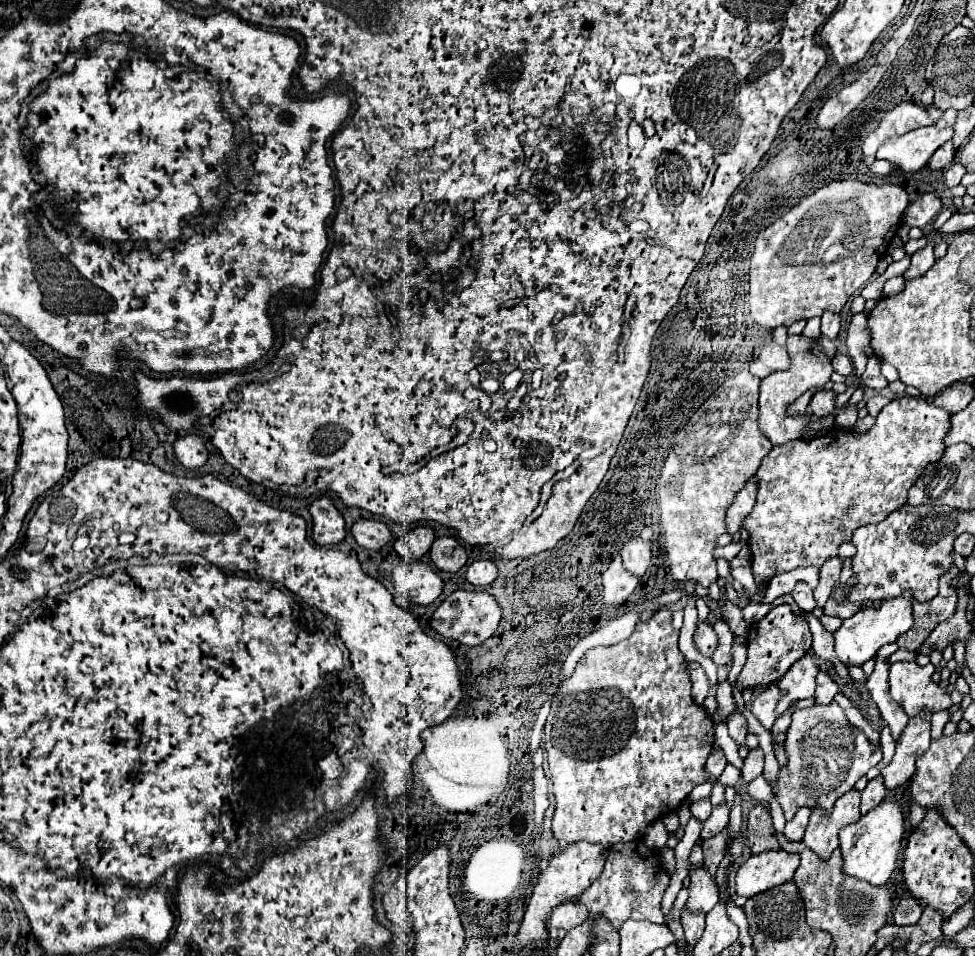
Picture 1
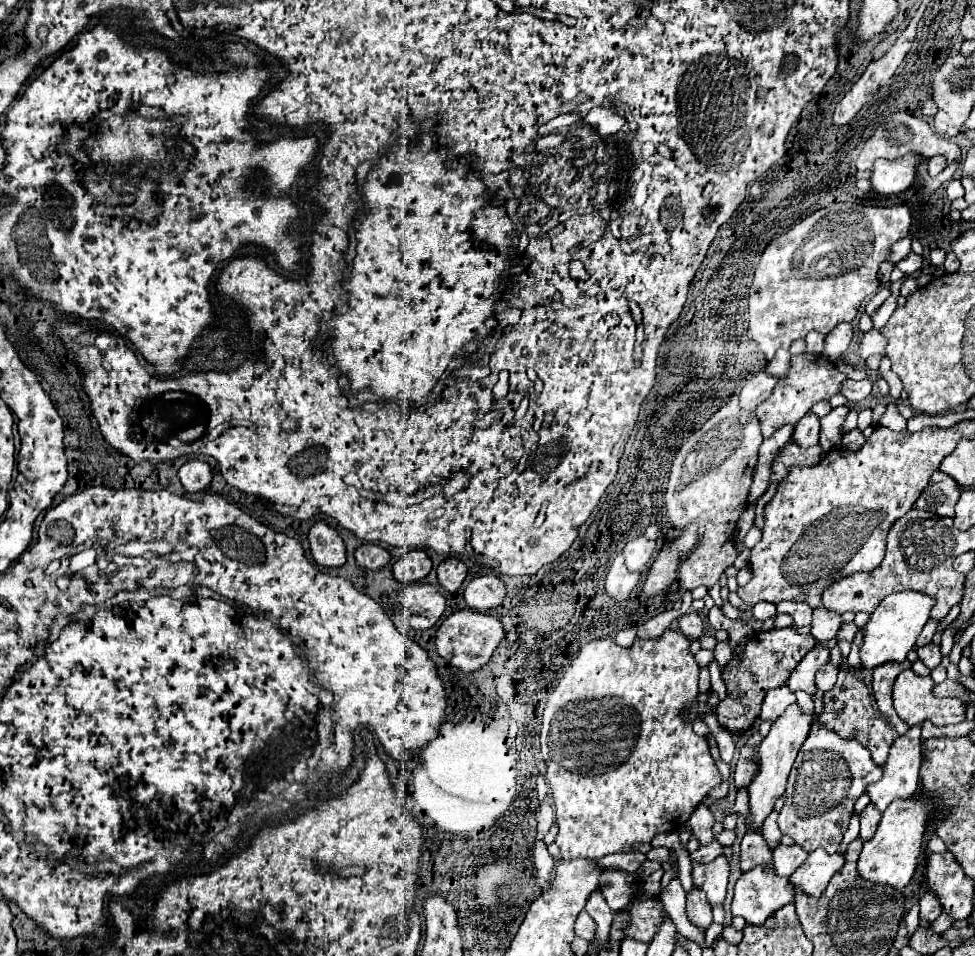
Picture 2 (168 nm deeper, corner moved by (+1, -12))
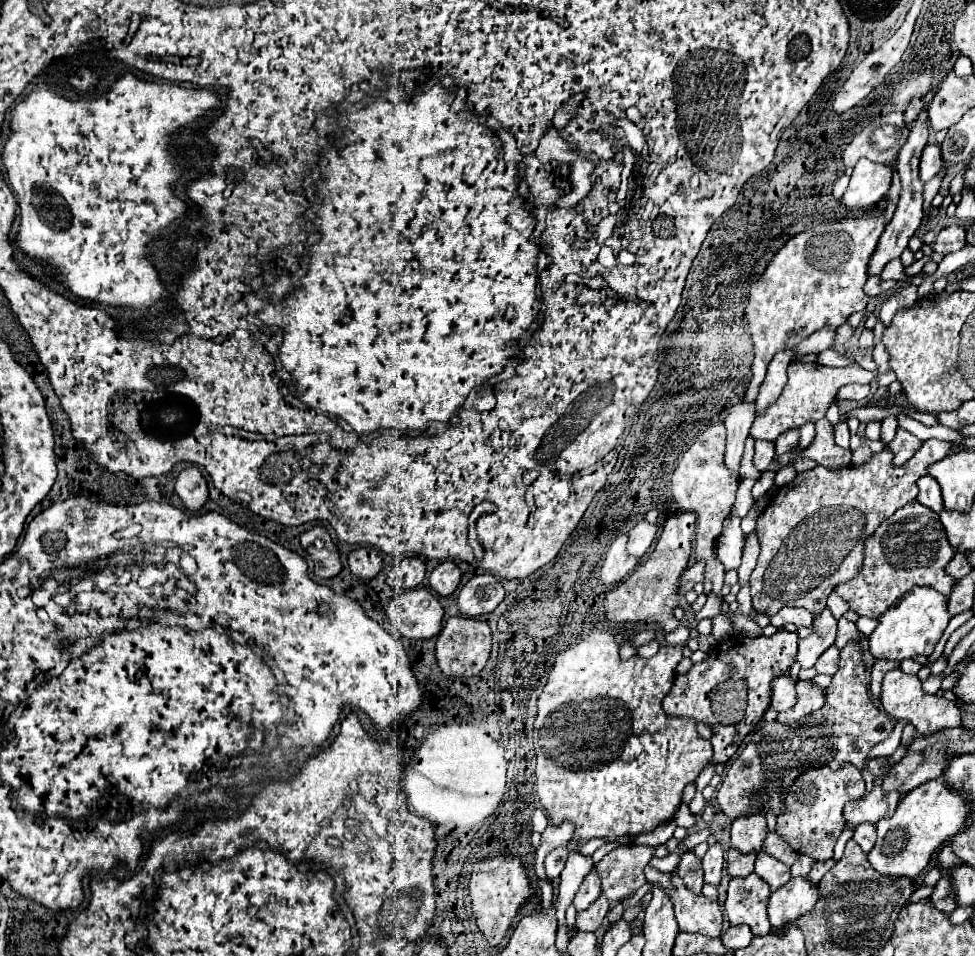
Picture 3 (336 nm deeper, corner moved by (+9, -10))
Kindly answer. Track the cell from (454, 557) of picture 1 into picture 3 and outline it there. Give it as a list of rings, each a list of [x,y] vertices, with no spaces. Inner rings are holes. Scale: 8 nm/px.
[[[446,560],[446,562],[440,562],[432,570],[432,574],[430,574],[430,586],[440,596],[450,596],[456,590],[456,586],[460,584],[460,576],[462,576],[460,568],[454,562]]]

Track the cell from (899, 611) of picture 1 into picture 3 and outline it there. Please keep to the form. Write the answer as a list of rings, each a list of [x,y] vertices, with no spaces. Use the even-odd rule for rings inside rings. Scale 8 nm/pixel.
[[[914,588],[910,590],[910,594],[904,594],[894,606],[890,606],[886,614],[878,616],[878,626],[868,636],[868,650],[874,658],[888,658],[898,662],[916,654],[930,656],[948,622],[950,614],[946,610],[946,598],[934,588]]]

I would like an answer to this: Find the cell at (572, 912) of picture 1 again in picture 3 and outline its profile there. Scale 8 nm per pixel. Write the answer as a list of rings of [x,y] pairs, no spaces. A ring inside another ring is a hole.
[[[602,894],[598,898],[598,902],[594,902],[588,910],[578,912],[576,914],[576,928],[580,932],[596,932],[598,926],[602,924],[602,920],[606,918],[606,912],[610,910],[610,902],[606,900],[606,896]]]

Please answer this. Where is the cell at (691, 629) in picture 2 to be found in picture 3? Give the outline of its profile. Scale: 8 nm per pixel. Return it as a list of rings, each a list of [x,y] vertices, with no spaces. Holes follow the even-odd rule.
[[[680,512],[666,520],[662,534],[652,550],[652,554],[624,580],[618,588],[606,592],[604,608],[606,618],[622,624],[622,622],[658,622],[664,632],[672,632],[680,626],[680,622],[673,614],[674,606],[678,604],[678,578],[686,568],[692,552],[692,536],[696,530],[696,518],[690,512]]]

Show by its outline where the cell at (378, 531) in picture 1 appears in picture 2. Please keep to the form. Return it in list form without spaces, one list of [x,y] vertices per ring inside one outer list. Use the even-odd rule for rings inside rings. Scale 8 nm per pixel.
[[[364,544],[354,552],[356,564],[366,570],[380,570],[390,562],[390,554],[378,544]]]

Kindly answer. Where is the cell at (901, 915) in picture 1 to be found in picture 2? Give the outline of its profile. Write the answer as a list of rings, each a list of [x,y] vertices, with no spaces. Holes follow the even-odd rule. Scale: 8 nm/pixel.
[[[928,890],[922,898],[920,898],[920,918],[922,920],[936,920],[942,914],[942,904],[938,902],[936,894],[932,890]]]

